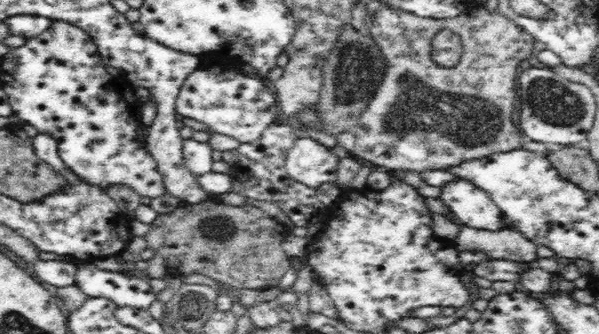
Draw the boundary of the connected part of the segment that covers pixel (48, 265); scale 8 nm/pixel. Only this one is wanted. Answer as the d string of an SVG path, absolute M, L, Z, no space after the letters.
M37 259L30 264L29 270L43 284L64 287L75 285L76 267L67 261Z

